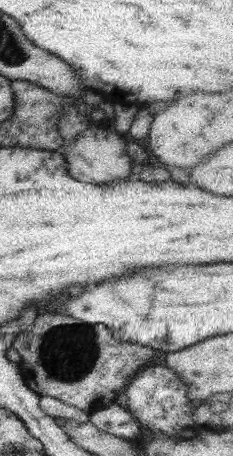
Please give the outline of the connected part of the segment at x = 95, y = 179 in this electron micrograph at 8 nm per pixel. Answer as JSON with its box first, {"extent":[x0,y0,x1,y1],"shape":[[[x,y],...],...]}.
{"extent":[60,123,131,185],"shape":[[[92,123],[90,128],[82,132],[76,140],[65,143],[60,151],[63,154],[65,168],[69,170],[69,176],[79,182],[89,184],[107,185],[109,182],[117,182],[129,178],[131,175],[131,160],[125,154],[127,137],[113,134],[113,130],[101,129],[101,125]]]}

